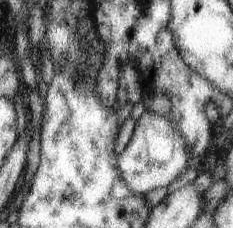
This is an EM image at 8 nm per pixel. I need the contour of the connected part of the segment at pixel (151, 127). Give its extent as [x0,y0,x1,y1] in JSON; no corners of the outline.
[117,111,190,194]

